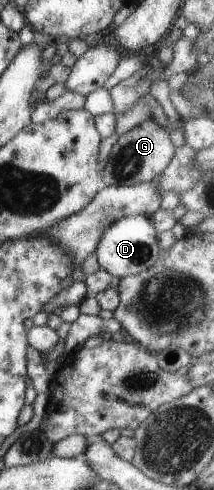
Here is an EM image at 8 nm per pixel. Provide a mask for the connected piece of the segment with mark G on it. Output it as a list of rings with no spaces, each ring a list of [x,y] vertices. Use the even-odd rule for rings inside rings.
[[[146,119],[118,136],[100,171],[102,179],[106,186],[131,186],[150,181],[162,173],[172,159],[174,150],[168,134],[154,122]]]

